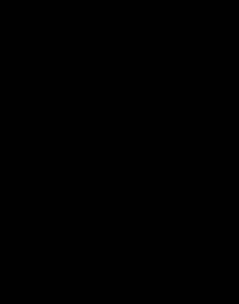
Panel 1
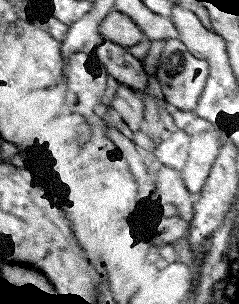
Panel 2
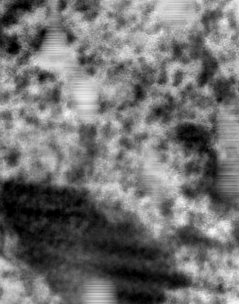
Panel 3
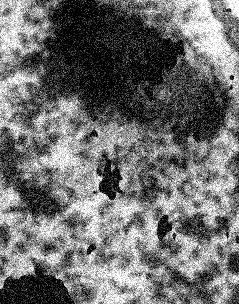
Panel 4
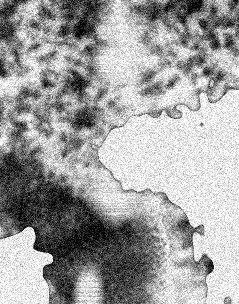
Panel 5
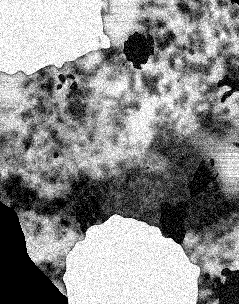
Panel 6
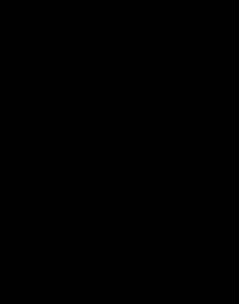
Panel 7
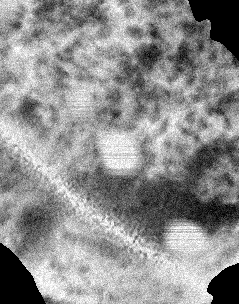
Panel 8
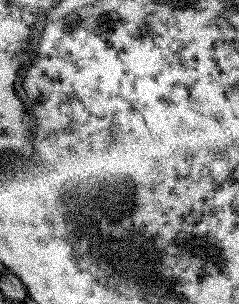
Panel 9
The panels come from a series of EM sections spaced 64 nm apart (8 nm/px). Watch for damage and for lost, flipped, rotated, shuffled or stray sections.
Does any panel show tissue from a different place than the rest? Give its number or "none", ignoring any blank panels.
2

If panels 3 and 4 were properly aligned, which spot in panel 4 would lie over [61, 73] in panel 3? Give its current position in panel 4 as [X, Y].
[184, 243]

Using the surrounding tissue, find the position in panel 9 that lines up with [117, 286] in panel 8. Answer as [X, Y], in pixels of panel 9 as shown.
[38, 265]

